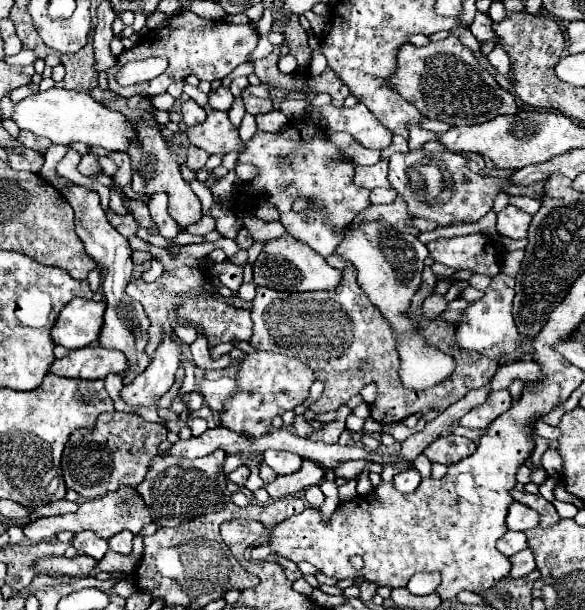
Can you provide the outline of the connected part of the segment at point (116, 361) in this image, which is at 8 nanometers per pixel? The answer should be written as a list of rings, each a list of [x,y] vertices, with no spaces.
[[[85,346],[79,350],[71,350],[65,358],[55,360],[49,368],[49,372],[55,376],[85,380],[103,380],[107,374],[123,370],[127,370],[125,354],[103,346]]]

